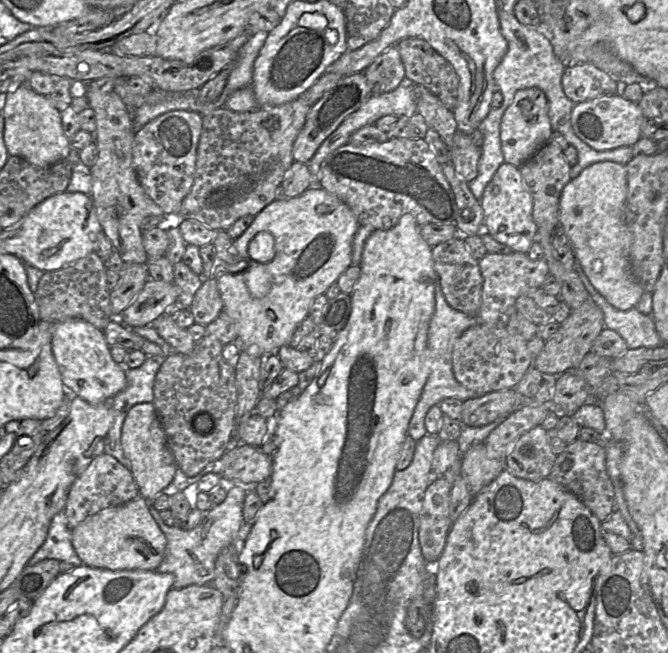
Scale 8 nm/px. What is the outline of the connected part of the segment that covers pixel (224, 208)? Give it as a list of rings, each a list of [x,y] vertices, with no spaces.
[[[296,99],[280,106],[250,112],[234,112],[222,107],[204,116],[193,185],[182,201],[179,218],[193,219],[213,230],[226,231],[239,218],[255,216],[273,202],[278,187],[294,162],[293,144],[311,107],[302,99]]]

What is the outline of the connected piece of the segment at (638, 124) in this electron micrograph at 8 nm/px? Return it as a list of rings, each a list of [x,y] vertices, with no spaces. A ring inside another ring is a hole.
[[[619,94],[603,95],[576,103],[571,113],[571,124],[575,134],[596,151],[632,147],[642,136],[645,120],[639,104]]]

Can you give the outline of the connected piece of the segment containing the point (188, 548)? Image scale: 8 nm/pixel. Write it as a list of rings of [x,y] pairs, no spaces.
[[[229,485],[225,500],[210,509],[200,524],[191,530],[182,530],[177,526],[157,523],[166,537],[167,545],[158,573],[171,573],[175,580],[173,589],[181,589],[190,585],[206,585],[214,577],[215,561],[221,550],[237,540],[237,534],[244,522],[242,509],[245,497],[253,486]]]

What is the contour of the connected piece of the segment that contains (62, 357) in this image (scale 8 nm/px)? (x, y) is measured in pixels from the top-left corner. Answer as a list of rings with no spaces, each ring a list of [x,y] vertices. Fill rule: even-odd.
[[[83,319],[53,324],[52,351],[63,385],[89,404],[111,400],[126,387],[125,367],[113,360],[110,348],[103,331]]]

